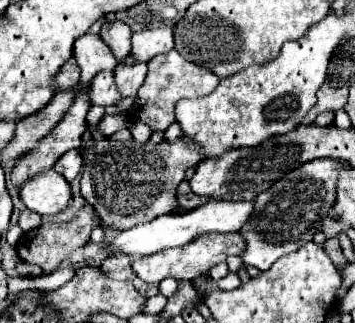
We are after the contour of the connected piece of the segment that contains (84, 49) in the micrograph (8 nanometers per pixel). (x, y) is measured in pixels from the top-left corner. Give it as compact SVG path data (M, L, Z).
M86 33L76 39L74 57L82 69L82 77L80 77L82 83L88 83L96 73L104 69L112 71L118 65L118 61L110 53L110 47L104 43L104 39L92 33Z

